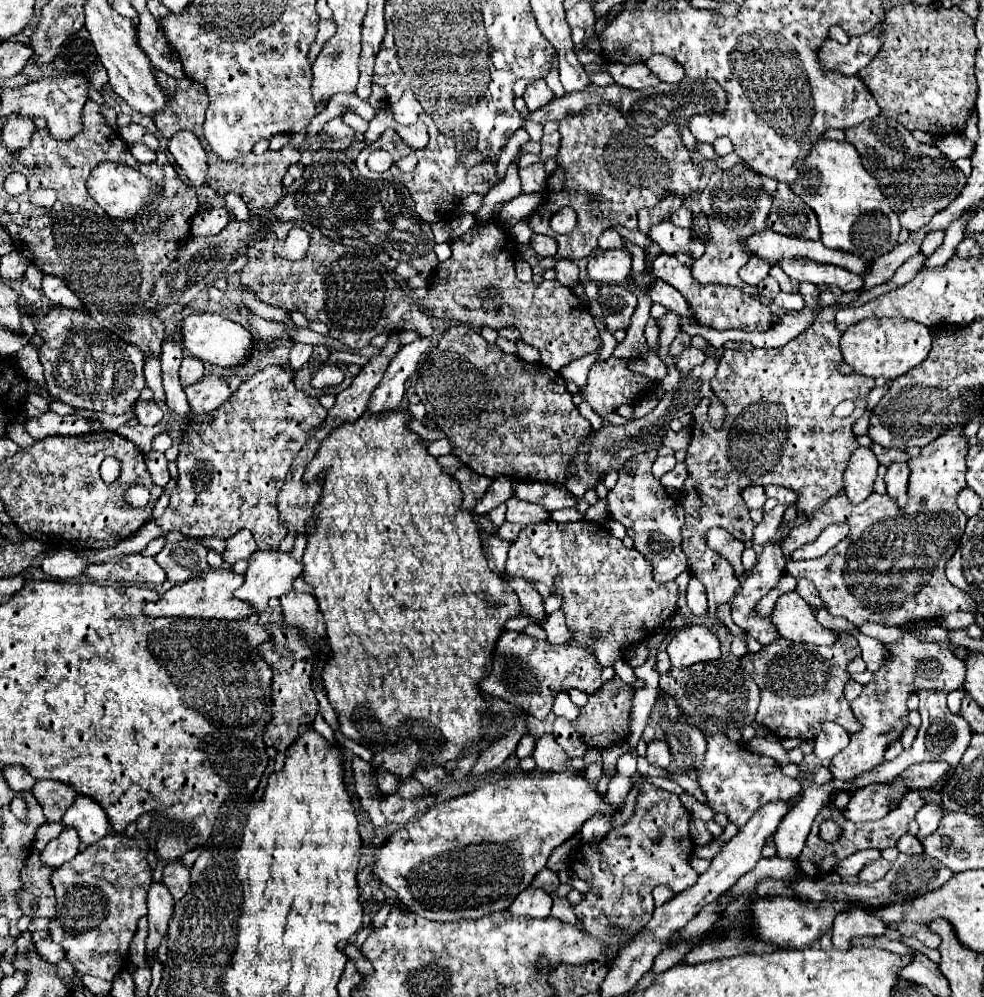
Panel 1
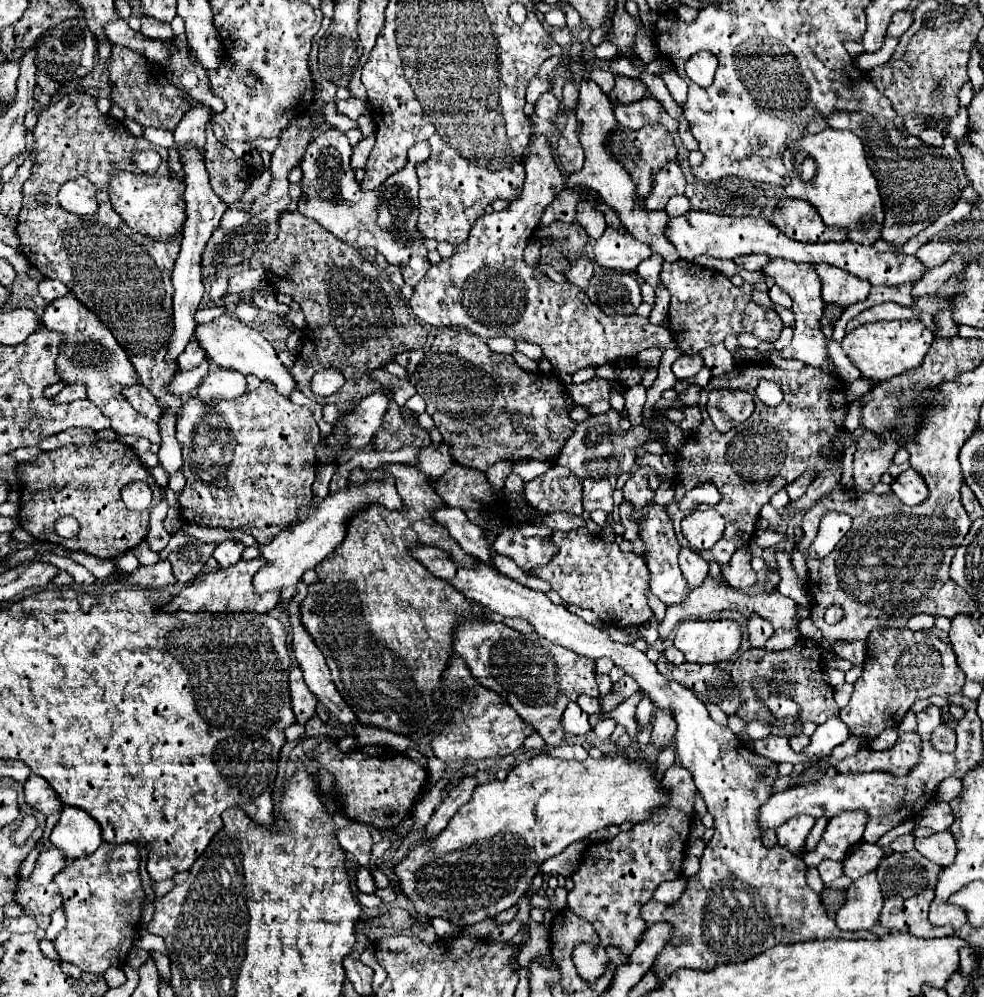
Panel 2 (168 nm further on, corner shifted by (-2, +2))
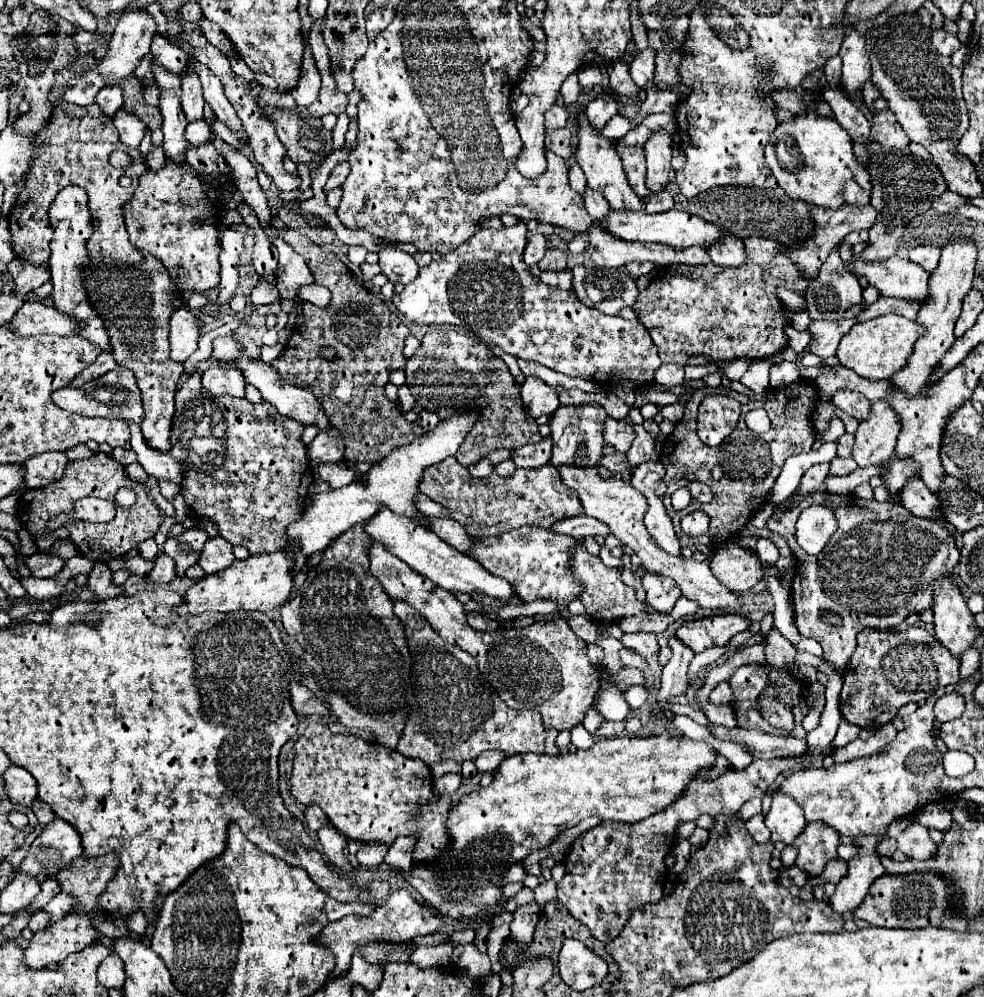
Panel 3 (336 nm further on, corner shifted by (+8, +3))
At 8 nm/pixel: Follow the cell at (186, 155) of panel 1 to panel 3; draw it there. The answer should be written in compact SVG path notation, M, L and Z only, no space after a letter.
M194 69L188 71L182 79L182 95L180 95L182 111L188 119L188 123L202 119L202 107L204 107L204 97L200 95L200 81L194 75Z

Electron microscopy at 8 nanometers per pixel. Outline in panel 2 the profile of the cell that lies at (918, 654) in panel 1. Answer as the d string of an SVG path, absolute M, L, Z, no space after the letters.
M874 628L866 640L866 660L864 672L854 682L854 692L846 708L840 710L840 718L848 724L850 734L860 736L864 740L862 748L870 748L870 740L874 740L886 728L898 728L904 714L912 708L912 704L920 698L928 698L938 694L942 698L956 694L962 690L966 676L962 676L962 668L956 664L954 650L948 642L942 642L938 636L930 632L912 632L912 630L898 630L898 628Z

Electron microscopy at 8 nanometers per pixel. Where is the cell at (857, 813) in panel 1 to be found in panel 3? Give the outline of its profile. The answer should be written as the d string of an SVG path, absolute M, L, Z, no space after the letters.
M808 823L794 845L798 847L796 865L814 877L822 873L828 861L838 857L840 835L826 823Z

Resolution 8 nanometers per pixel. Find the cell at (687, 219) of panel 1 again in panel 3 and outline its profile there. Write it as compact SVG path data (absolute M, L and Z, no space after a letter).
M660 191L656 195L648 195L644 199L644 203L646 203L648 213L664 213L674 207L674 199L672 199L670 191Z

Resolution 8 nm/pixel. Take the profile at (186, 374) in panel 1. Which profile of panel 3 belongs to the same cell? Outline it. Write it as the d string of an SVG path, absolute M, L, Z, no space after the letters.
M186 307L176 309L170 317L170 357L184 363L198 349L198 335L198 317Z

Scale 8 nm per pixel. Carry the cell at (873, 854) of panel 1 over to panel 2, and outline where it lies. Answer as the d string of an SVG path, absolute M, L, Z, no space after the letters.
M824 862L824 864L818 866L818 872L820 872L822 882L830 884L838 876L842 876L842 862Z

